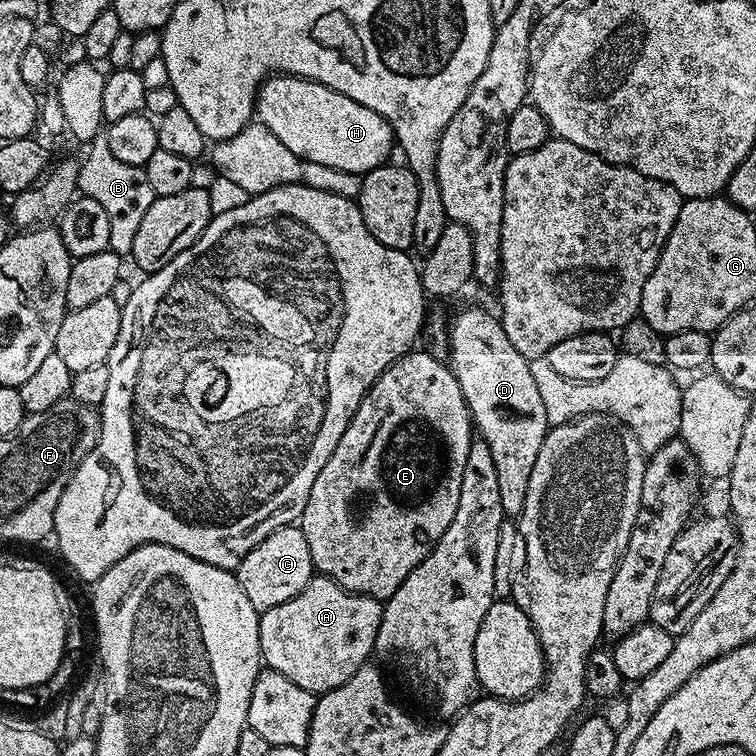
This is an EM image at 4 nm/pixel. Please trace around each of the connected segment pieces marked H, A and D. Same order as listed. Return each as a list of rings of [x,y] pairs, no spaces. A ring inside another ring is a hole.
[[[273,74],[261,85],[260,94],[256,98],[255,115],[259,123],[265,124],[291,152],[298,158],[306,158],[306,162],[318,162],[321,166],[330,166],[333,170],[346,170],[350,174],[360,176],[374,170],[385,163],[394,152],[392,127],[382,118],[382,114],[374,114],[366,106],[354,102],[354,98],[346,98],[346,94],[338,94],[338,90],[330,90],[330,86],[307,80],[301,76],[285,76]]]
[[[313,575],[312,581],[302,589],[290,602],[282,602],[282,606],[274,606],[260,613],[260,655],[269,669],[294,682],[294,686],[302,686],[302,690],[310,690],[313,694],[323,694],[342,686],[361,668],[369,663],[376,647],[378,626],[382,622],[384,604],[372,596],[359,596],[357,592],[348,592],[338,582],[328,576]]]
[[[464,308],[447,325],[450,367],[472,417],[479,439],[490,446],[498,473],[498,490],[505,517],[519,517],[538,450],[549,430],[546,410],[530,374],[530,361],[514,350],[499,319],[480,308]]]

